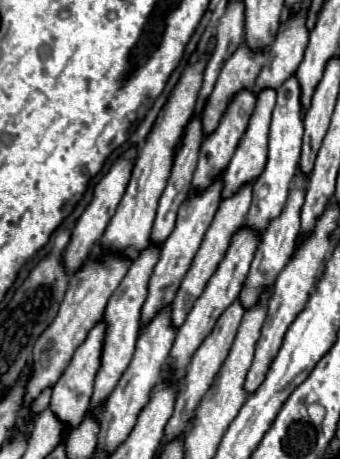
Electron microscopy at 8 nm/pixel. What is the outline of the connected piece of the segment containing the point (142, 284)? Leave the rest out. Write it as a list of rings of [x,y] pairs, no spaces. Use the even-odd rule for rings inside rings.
[[[149,243],[139,257],[131,263],[127,275],[123,277],[123,281],[119,283],[117,291],[111,295],[109,305],[105,309],[105,321],[109,321],[109,337],[105,337],[105,353],[101,357],[101,373],[97,373],[97,381],[95,381],[95,393],[91,397],[91,405],[95,409],[95,413],[101,409],[103,401],[109,397],[109,393],[113,391],[113,385],[117,385],[121,373],[125,371],[125,365],[129,365],[129,357],[133,357],[133,345],[137,341],[137,329],[141,327],[141,309],[143,303],[147,299],[149,293],[149,279],[151,273],[159,261],[159,245]]]

